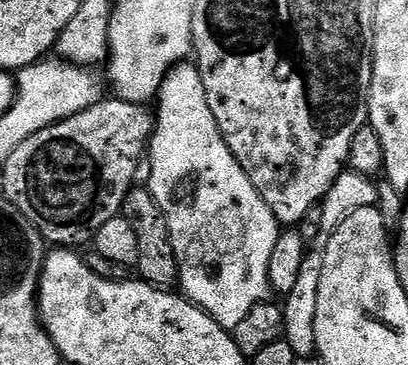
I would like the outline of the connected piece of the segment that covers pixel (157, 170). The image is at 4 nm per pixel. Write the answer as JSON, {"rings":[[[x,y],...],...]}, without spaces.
{"rings":[[[184,60],[169,68],[153,110],[155,130],[149,143],[151,175],[145,186],[151,191],[153,200],[157,200],[157,208],[161,208],[165,224],[169,224],[169,240],[173,240],[173,252],[179,265],[178,285],[183,285],[182,293],[187,301],[200,306],[222,330],[233,332],[237,324],[245,320],[249,308],[272,297],[269,256],[281,233],[279,221],[273,212],[269,212],[269,204],[261,200],[257,188],[253,188],[241,164],[237,164],[233,152],[229,152],[217,128],[217,120],[213,120],[213,112],[209,112],[205,84],[194,61]]]}

